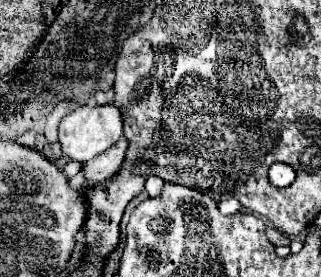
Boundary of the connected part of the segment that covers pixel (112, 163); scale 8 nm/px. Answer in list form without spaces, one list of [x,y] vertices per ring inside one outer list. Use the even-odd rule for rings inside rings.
[[[121,137],[113,147],[109,147],[109,151],[103,151],[101,155],[97,155],[97,159],[91,159],[89,163],[85,163],[83,171],[89,183],[99,183],[99,181],[109,181],[111,177],[115,177],[125,161],[125,153],[127,153],[129,141],[125,137]]]

